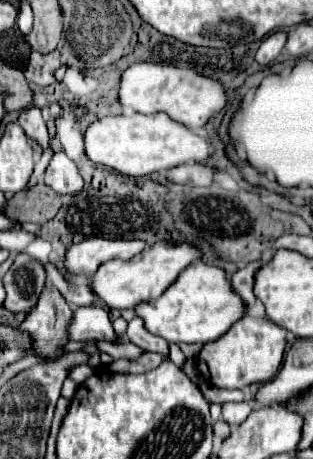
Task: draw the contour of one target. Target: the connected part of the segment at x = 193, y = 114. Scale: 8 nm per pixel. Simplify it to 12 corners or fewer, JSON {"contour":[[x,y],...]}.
{"contour":[[136,63],[120,81],[126,111],[168,113],[202,129],[226,85],[188,67]]}

